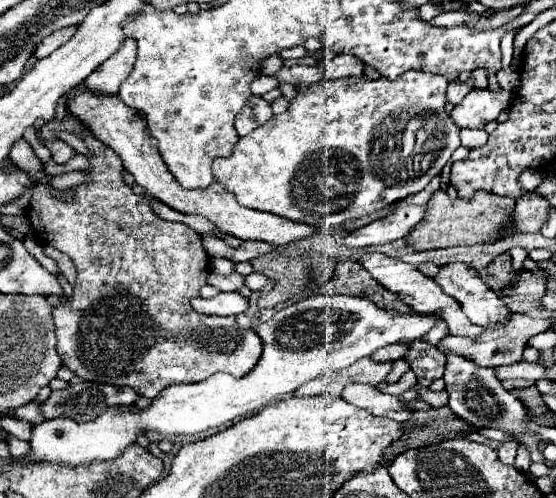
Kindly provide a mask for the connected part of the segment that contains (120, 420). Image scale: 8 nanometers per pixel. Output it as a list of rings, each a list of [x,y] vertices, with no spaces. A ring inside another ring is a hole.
[[[309,296],[295,304],[277,310],[271,320],[259,324],[255,332],[263,340],[263,354],[257,366],[243,378],[219,372],[203,382],[173,384],[167,386],[149,408],[137,412],[119,412],[117,406],[107,408],[93,422],[77,424],[71,418],[45,420],[33,426],[31,454],[21,458],[23,462],[65,462],[83,464],[91,460],[113,460],[129,444],[135,442],[139,432],[159,434],[199,434],[211,426],[235,422],[235,418],[261,410],[269,400],[295,392],[301,384],[331,376],[333,372],[351,366],[353,362],[371,356],[375,350],[399,344],[415,342],[435,326],[435,318],[429,314],[389,314],[375,302],[359,296]]]

